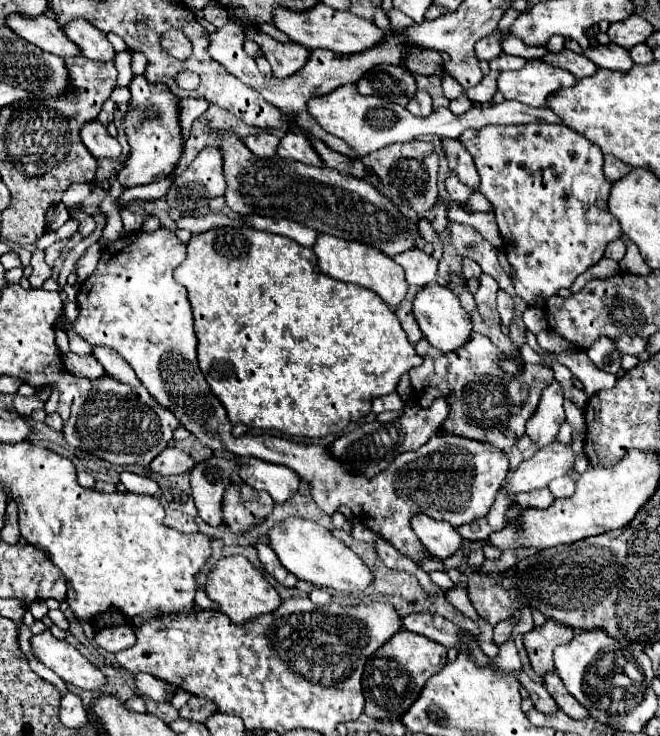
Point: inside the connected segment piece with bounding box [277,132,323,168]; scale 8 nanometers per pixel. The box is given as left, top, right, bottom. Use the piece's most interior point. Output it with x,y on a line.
297,146

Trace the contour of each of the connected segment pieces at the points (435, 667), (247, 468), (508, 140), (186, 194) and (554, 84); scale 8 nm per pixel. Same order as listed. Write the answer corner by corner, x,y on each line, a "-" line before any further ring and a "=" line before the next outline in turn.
399,630
387,644
383,644
369,660
367,672
363,672
363,696
365,696
365,714
375,718
375,720
385,720
385,718
401,718
405,710
419,698
425,682
439,672
447,664
447,648
441,646
439,642
433,642
421,634
413,634
407,630
=
241,458
239,476
253,488
265,490
275,502
285,502
295,496
299,488
299,476
287,466
263,462
259,458
=
521,124
521,126
485,126
479,130
465,130
465,134
461,134
461,142
467,148
467,152
473,156
477,172
481,176
481,194
487,196
495,208
495,218
503,236
503,248
507,254
507,260
511,262
511,266
515,268
513,274
513,284
515,284
515,292
517,296
521,296
525,302
533,302
535,298
549,298
553,296
557,290
561,288
569,288
573,284
573,280
583,274
587,268
591,268
593,264
597,264
603,254
605,248
611,240
621,236
621,226
617,222
617,218
613,218
613,214
609,214
607,210
607,198
609,198
609,186
611,182
607,182
605,174
603,174
603,154
601,150
597,150
597,146
593,146
587,138
583,138
581,134
569,130
567,126
561,124
=
205,148
187,166
187,170
175,178
167,192
167,204
185,216
195,216
207,210
211,198
225,194
223,162
219,148
=
543,58
527,60
525,68
499,74
499,92
505,100
517,100
527,106
541,108
547,104
547,96
563,86
573,86
577,78
557,66
543,62

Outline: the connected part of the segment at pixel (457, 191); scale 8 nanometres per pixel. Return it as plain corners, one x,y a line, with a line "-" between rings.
449,172
447,180
445,180
445,186
447,186
447,192
451,194
451,199
454,202
465,202
473,194
473,190
469,186
463,186
453,172

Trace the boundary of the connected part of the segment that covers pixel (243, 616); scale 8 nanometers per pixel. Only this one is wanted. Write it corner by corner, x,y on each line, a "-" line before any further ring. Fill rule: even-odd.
239,554
225,556
217,562
213,570
207,574
205,582
205,594
219,604
221,612
225,612
235,624
247,624
249,620
273,612
277,606
281,606
281,598
277,590
265,580
265,576
245,558

